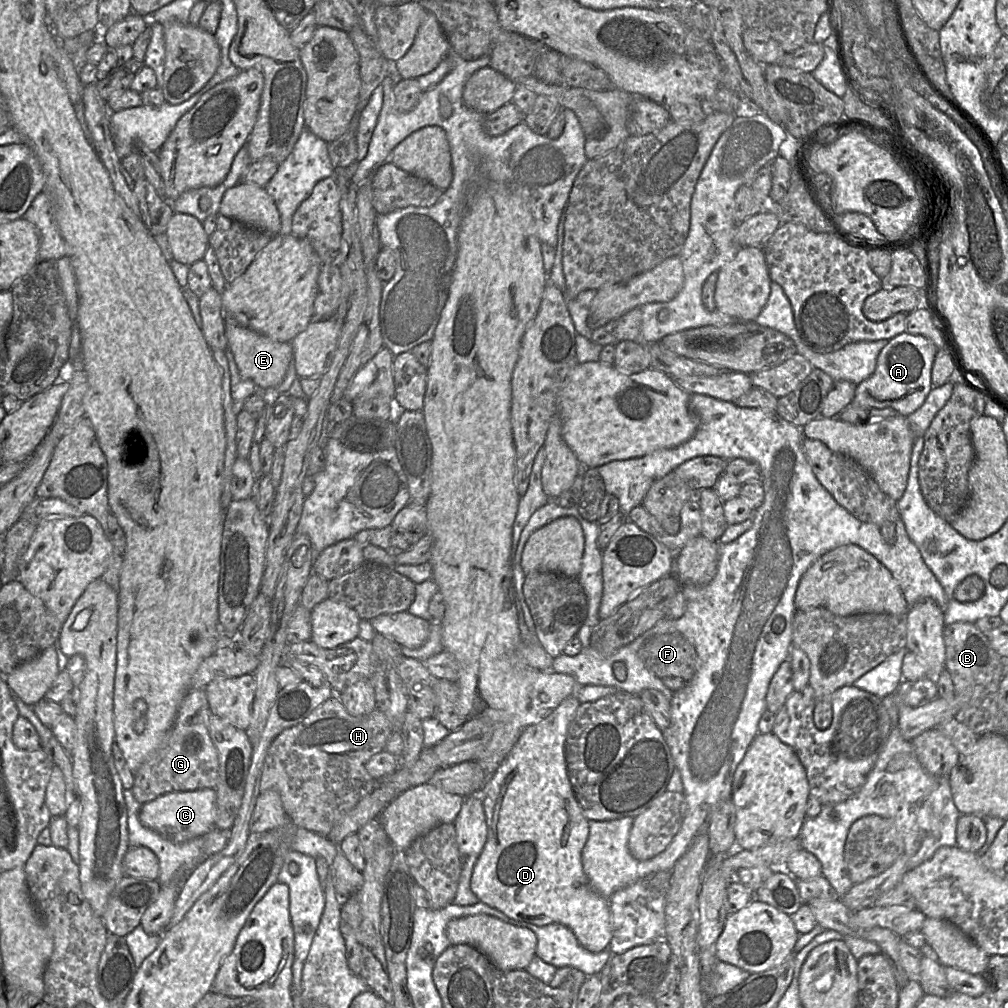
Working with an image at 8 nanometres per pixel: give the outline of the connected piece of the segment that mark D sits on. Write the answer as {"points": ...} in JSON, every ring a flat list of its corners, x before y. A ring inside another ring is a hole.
{"points":[[575,693,541,721,524,729,509,754,487,779,481,790,487,840,473,870,471,889,480,902,511,919,535,926,562,924,572,930,583,948,600,953,608,950,612,938,609,900,592,888,583,869,582,850,588,839,589,822,573,792,565,759,568,726,579,705]]}

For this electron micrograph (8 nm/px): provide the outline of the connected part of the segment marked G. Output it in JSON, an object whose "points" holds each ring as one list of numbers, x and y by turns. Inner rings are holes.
{"points":[[204,689,187,692,179,705,174,724,162,744,133,773,134,784,131,790,139,803,150,802,169,792,216,787,219,758,207,727,210,712]]}

